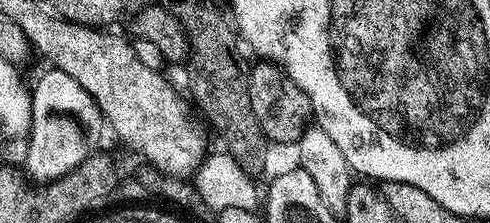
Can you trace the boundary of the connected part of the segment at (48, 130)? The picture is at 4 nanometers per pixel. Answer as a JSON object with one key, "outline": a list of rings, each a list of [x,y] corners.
{"outline":[[[56,68],[46,69],[46,74],[31,90],[31,124],[27,135],[29,147],[25,150],[25,164],[30,172],[45,182],[60,177],[74,169],[87,155],[85,134],[69,118],[77,118],[84,110],[93,110],[95,103],[67,72]]]}

